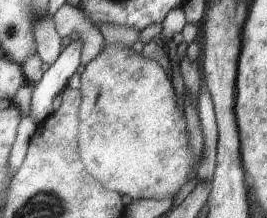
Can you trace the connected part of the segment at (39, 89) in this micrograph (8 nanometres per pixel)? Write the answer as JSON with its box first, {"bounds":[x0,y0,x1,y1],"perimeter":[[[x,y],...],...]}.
{"bounds":[29,38,82,123],"perimeter":[[[81,38],[69,40],[59,58],[50,64],[49,69],[42,74],[41,80],[34,86],[29,116],[33,116],[35,122],[42,123],[47,116],[53,114],[53,98],[65,90],[69,79],[81,65],[82,47]]]}

